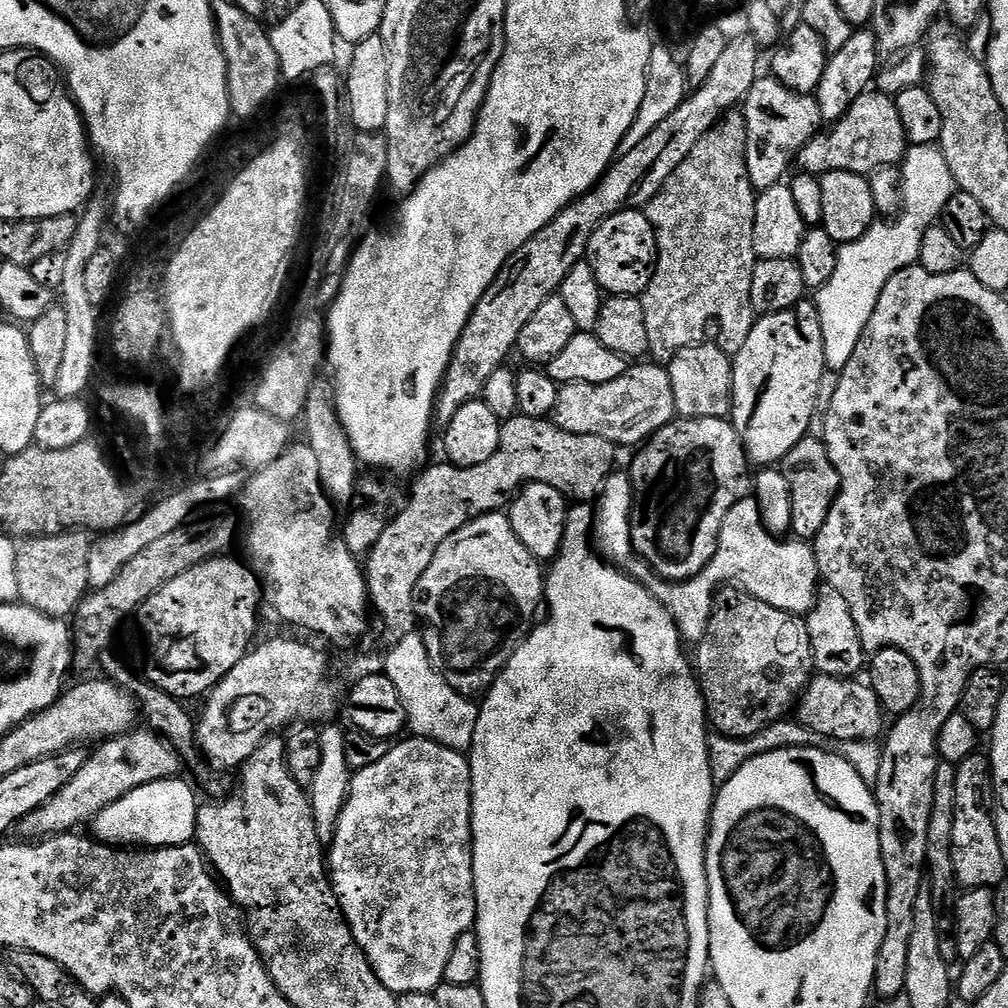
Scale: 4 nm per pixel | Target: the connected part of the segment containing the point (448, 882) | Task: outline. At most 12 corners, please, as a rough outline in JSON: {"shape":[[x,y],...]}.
{"shape":[[401,739],[326,852],[390,991],[473,931],[468,756]]}

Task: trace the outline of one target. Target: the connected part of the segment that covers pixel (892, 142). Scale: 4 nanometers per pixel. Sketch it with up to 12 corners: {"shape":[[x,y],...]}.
{"shape":[[862,93],[798,164],[872,174],[910,147],[895,99]]}

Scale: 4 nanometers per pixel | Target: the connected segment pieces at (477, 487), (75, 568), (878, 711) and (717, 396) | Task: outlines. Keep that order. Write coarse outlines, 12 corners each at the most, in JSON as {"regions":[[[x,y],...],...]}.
{"regions":[[[519,414],[479,466],[415,477],[366,557],[399,638],[438,546],[531,482],[599,497],[617,445]],[[83,531],[17,547],[19,603],[68,618],[90,591]],[[813,675],[794,716],[841,740],[879,741],[886,713],[871,683]],[[716,344],[679,348],[666,364],[677,413],[732,411],[733,357]]]}

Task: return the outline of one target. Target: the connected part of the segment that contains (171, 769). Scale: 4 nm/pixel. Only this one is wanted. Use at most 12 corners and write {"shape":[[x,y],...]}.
{"shape":[[163,736],[111,737],[18,825],[68,834],[150,782],[179,777]]}

